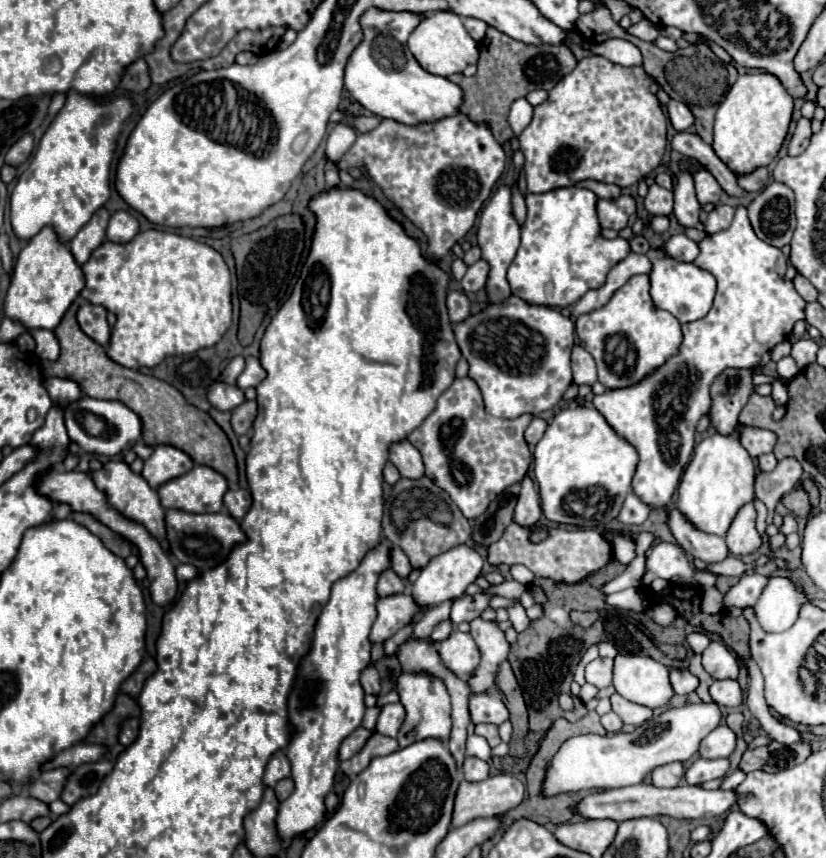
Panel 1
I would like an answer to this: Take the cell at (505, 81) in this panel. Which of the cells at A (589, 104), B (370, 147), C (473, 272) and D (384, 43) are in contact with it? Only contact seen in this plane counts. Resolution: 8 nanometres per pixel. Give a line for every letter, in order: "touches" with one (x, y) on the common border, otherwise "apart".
A: touches (565, 75)
B: touches (485, 126)
C: apart
D: touches (462, 89)

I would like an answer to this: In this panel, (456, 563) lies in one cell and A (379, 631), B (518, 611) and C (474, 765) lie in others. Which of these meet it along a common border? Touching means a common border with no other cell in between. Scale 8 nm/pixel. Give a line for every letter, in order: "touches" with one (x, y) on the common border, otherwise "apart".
A: touches (415, 599)
B: apart
C: apart

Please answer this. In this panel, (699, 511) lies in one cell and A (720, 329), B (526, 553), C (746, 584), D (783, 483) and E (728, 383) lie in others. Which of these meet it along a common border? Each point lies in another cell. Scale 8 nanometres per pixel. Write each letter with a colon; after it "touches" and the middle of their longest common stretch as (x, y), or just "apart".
A: touches (682, 472)
B: apart
C: apart
D: touches (754, 486)
E: touches (726, 433)

